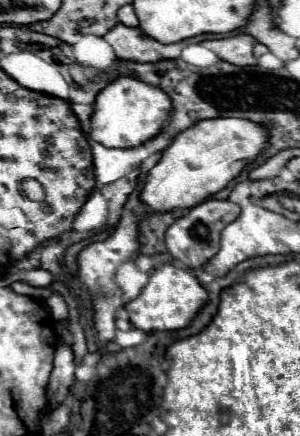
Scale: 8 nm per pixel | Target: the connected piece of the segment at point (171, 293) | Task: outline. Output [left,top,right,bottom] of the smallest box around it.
[124,264,208,332]

